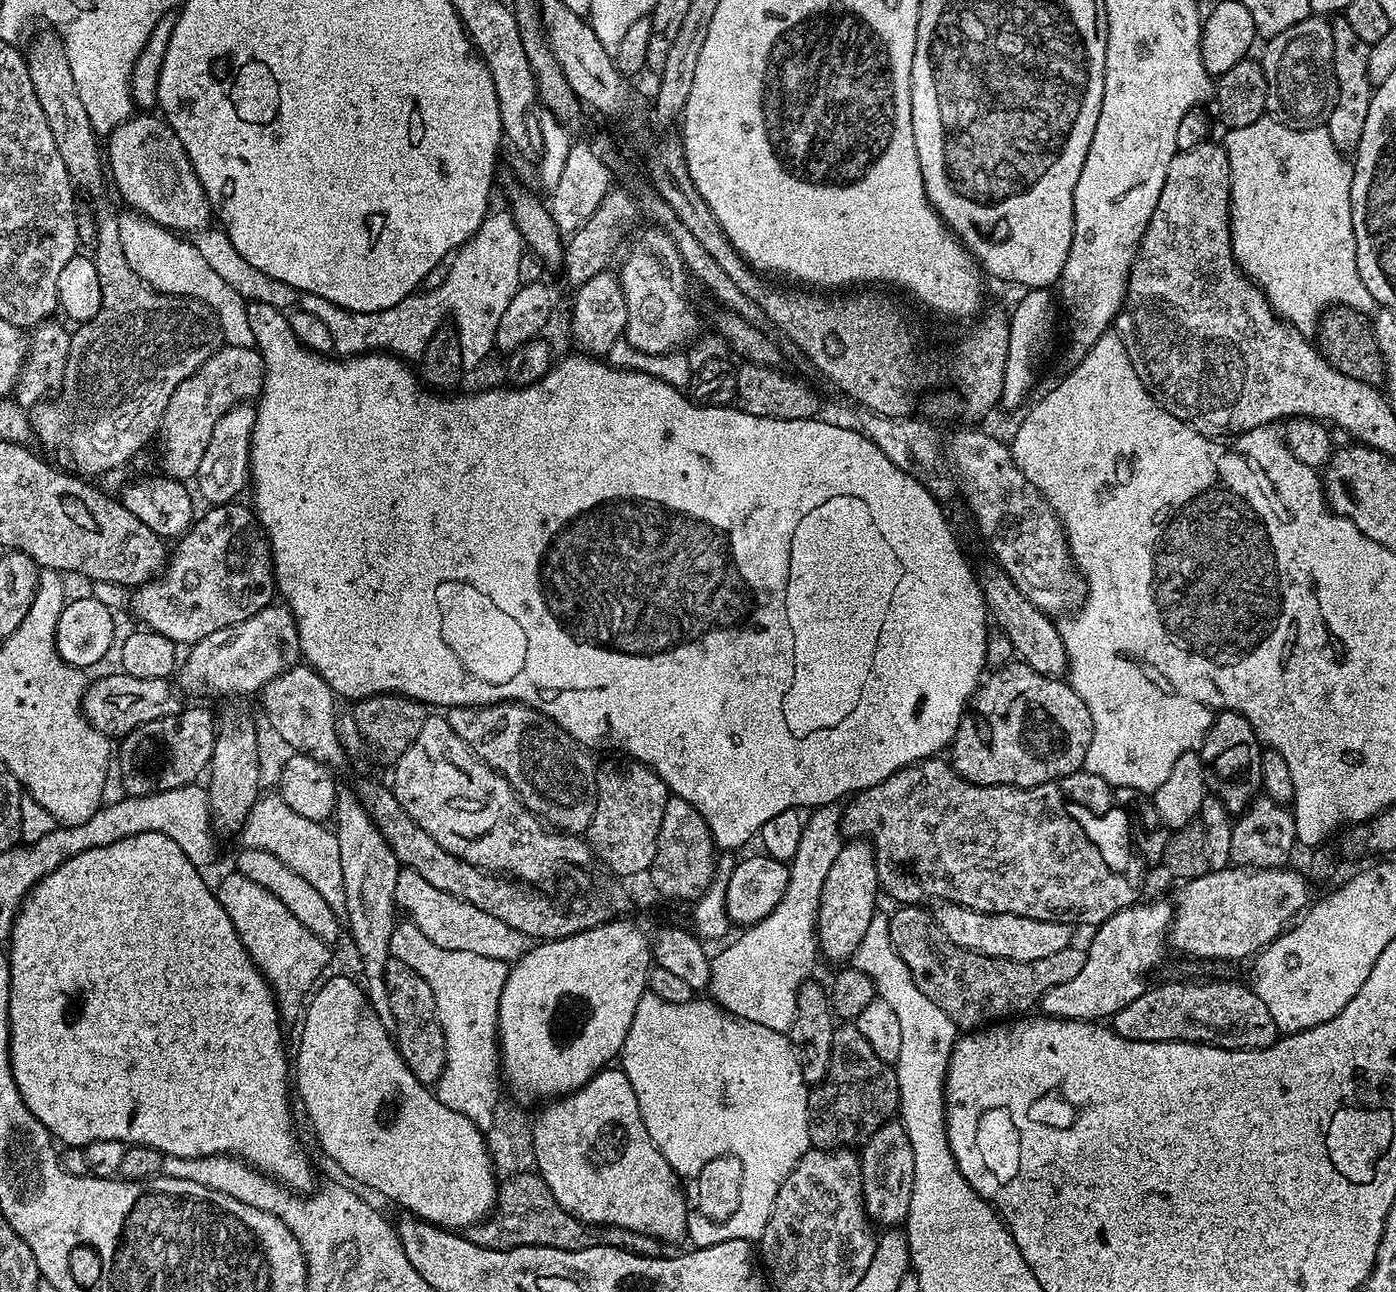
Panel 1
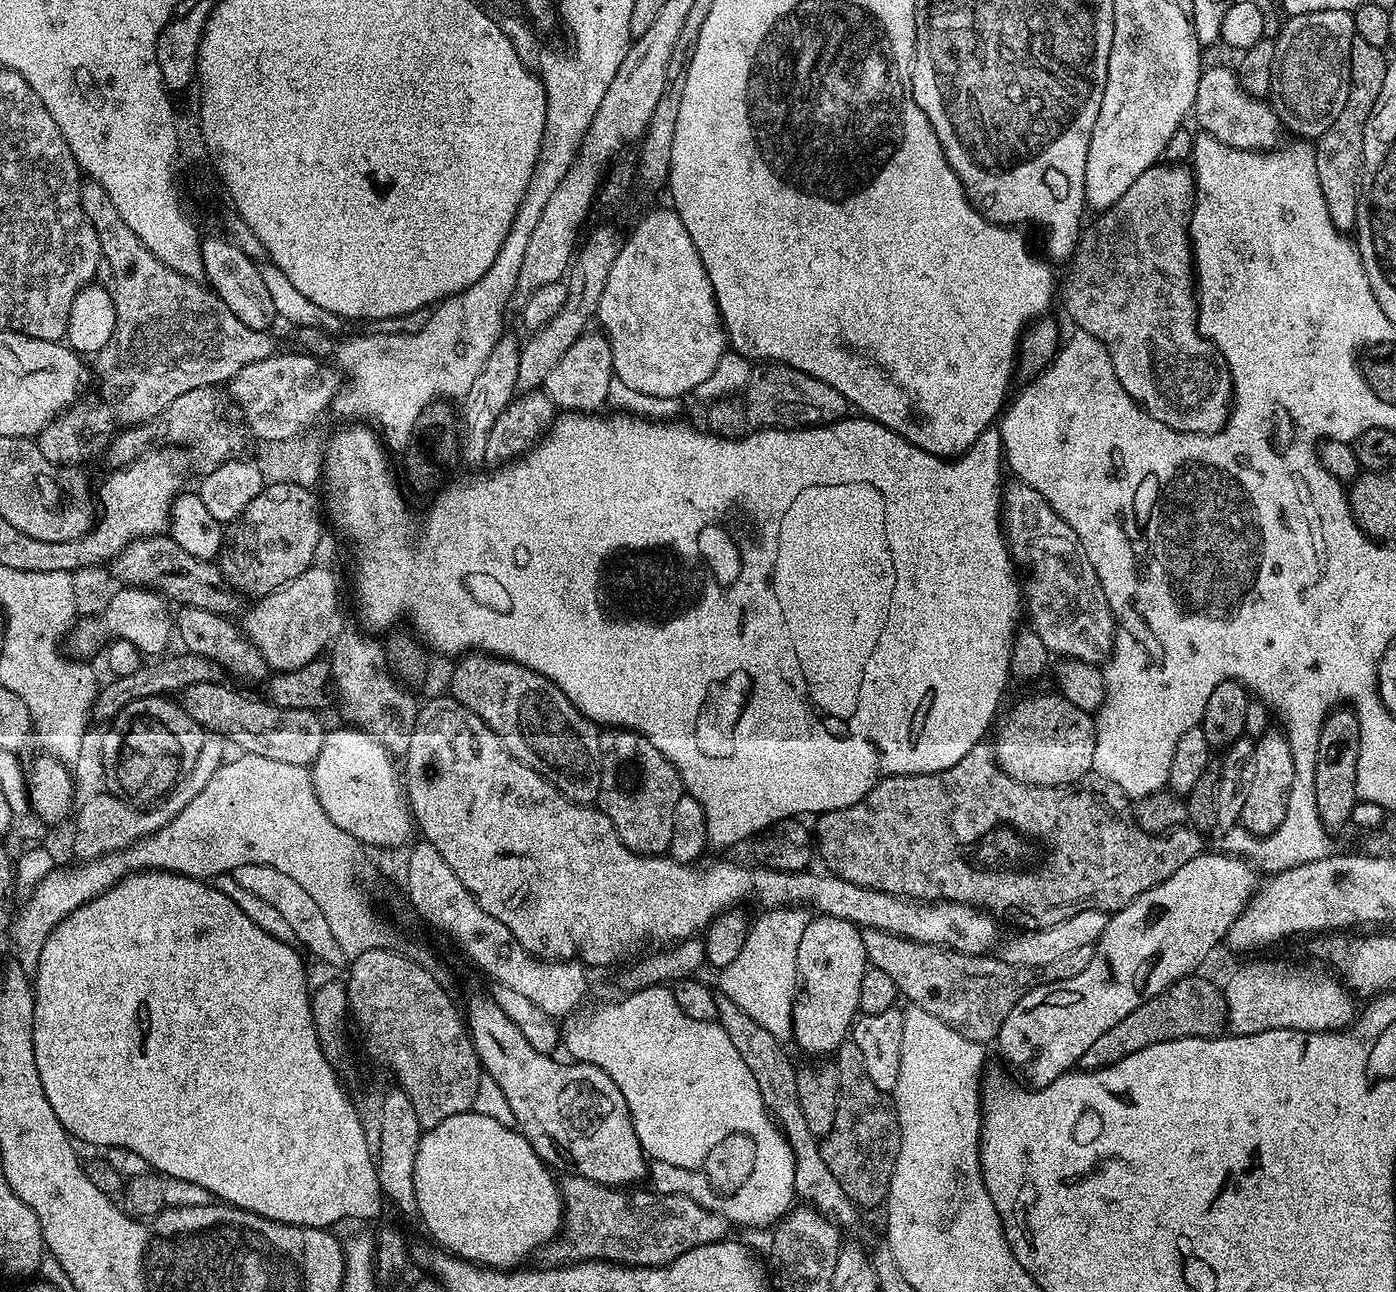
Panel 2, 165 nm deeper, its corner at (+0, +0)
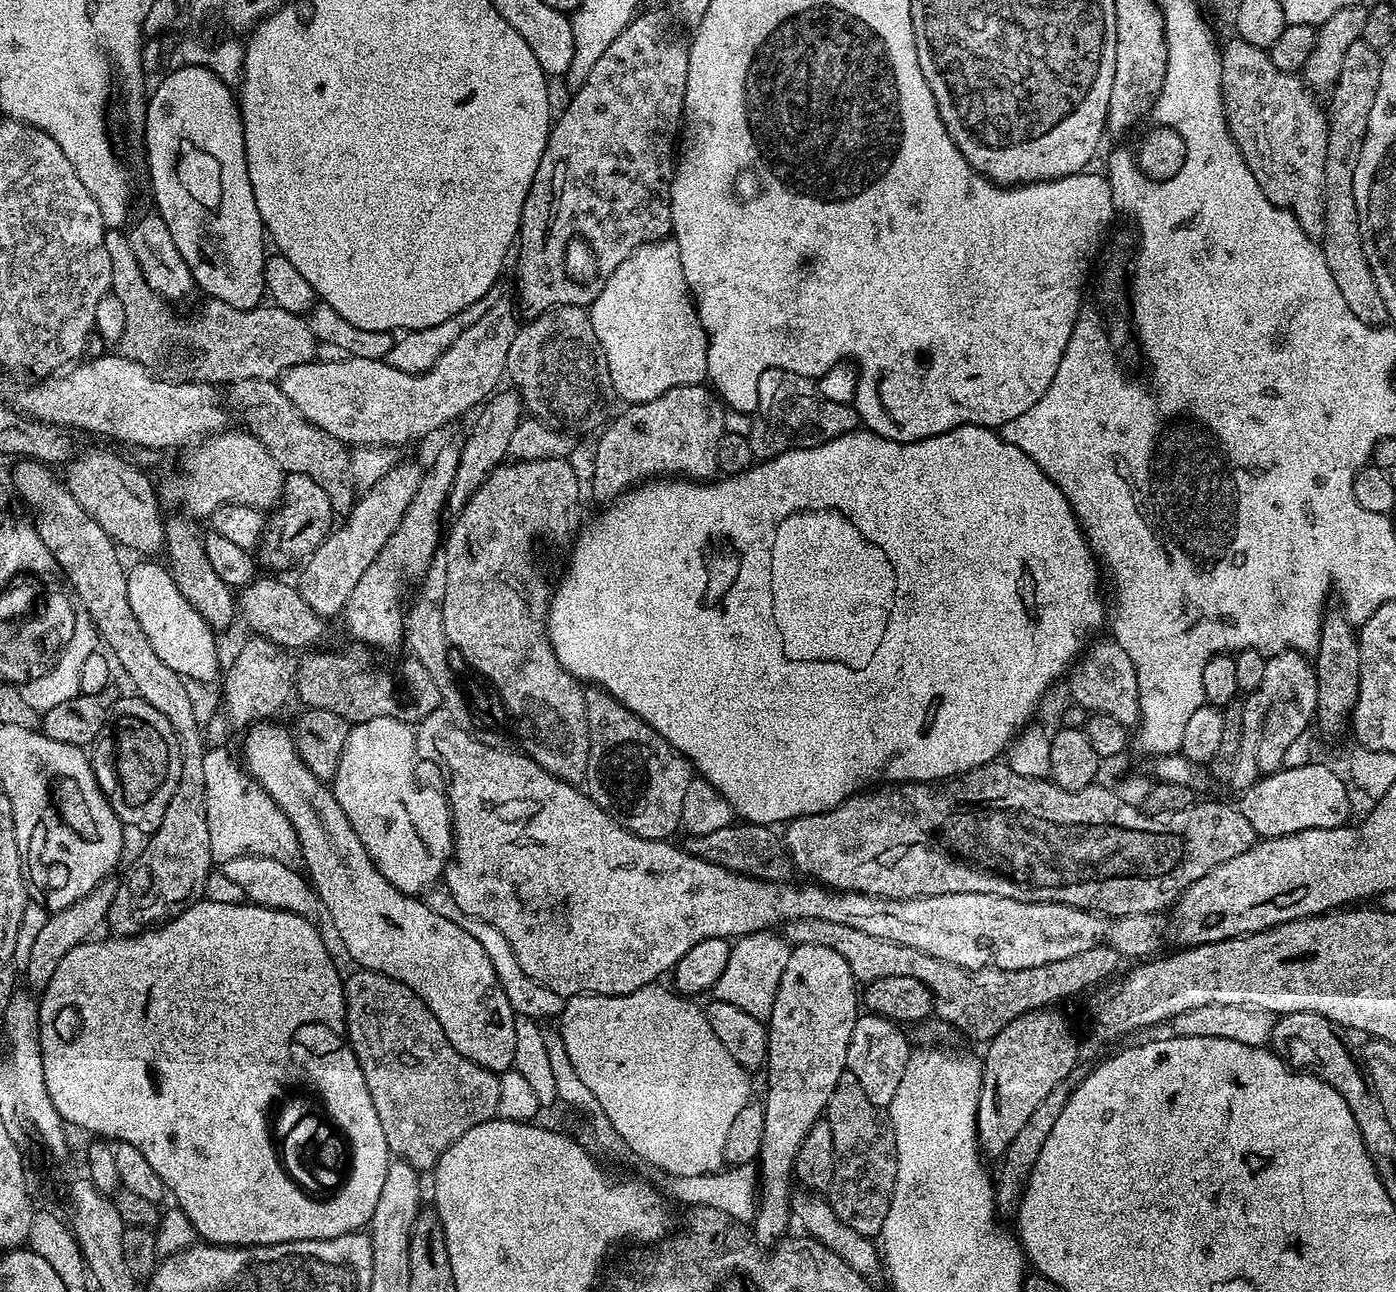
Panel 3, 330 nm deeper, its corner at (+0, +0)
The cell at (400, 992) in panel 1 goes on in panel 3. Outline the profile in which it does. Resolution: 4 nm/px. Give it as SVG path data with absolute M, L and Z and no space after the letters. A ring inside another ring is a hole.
M356 970L344 981L344 1001L348 1027L346 1044L354 1050L358 1066L362 1066L366 1090L370 1090L389 1153L418 1170L435 1169L443 1152L458 1142L466 1130L496 1116L500 1076L458 1054L458 1050L450 1046L450 1038L446 1038L442 1026L438 1026L438 1018L430 1014L426 1002L422 1002L414 990L386 974Z

